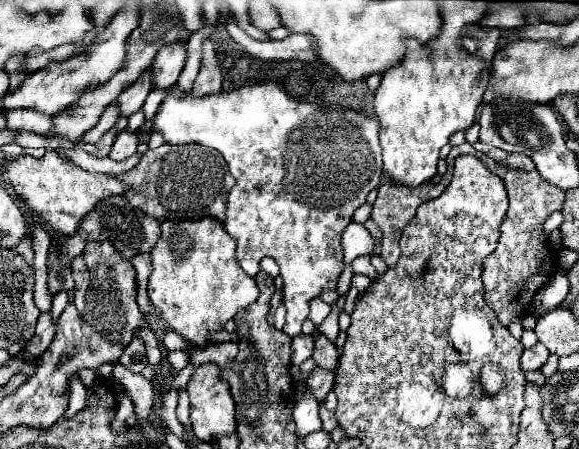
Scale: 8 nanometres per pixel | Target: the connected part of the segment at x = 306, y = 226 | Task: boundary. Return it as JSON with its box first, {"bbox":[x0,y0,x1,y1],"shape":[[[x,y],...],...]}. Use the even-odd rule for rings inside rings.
{"bbox":[135,81,383,335],"shape":[[[265,81],[265,83],[255,83],[255,85],[245,85],[233,91],[221,91],[221,93],[213,93],[213,95],[205,95],[205,97],[195,97],[193,93],[185,93],[183,97],[175,97],[175,93],[167,91],[163,103],[159,105],[159,111],[153,117],[153,125],[151,131],[143,133],[141,129],[135,131],[137,139],[143,139],[145,135],[151,137],[151,133],[159,131],[165,139],[165,143],[169,145],[185,145],[185,143],[199,143],[205,147],[211,147],[215,151],[219,151],[227,165],[231,175],[235,177],[235,187],[229,191],[229,203],[227,203],[227,219],[223,223],[225,231],[237,241],[237,263],[241,265],[241,269],[249,275],[255,275],[259,271],[259,261],[263,257],[273,257],[277,261],[277,265],[281,267],[281,277],[283,277],[283,305],[287,309],[287,323],[283,327],[283,331],[287,335],[299,335],[301,333],[301,323],[307,319],[309,315],[309,301],[315,299],[323,287],[335,289],[337,287],[337,279],[341,275],[343,269],[343,249],[341,249],[341,233],[343,229],[351,223],[353,211],[365,203],[365,197],[371,189],[379,187],[381,183],[381,173],[383,173],[383,165],[381,165],[381,147],[379,147],[379,123],[377,117],[367,117],[355,109],[343,109],[343,107],[321,107],[315,103],[303,103],[303,101],[295,101],[291,97],[287,97],[287,93],[279,87],[279,84],[273,81]]]}

